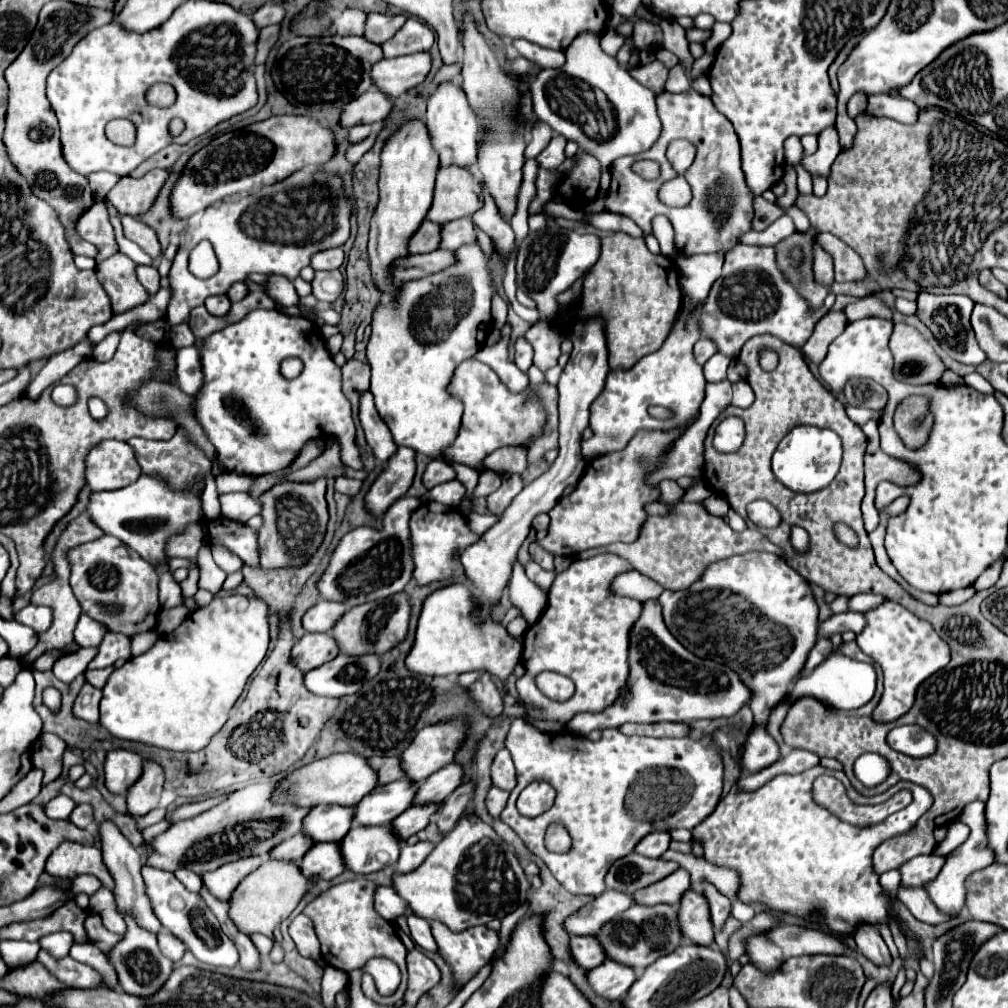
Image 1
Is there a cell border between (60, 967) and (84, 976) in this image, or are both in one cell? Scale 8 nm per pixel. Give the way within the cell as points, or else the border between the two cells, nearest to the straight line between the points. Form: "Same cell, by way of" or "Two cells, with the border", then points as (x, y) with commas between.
Same cell, by way of (78, 983)

